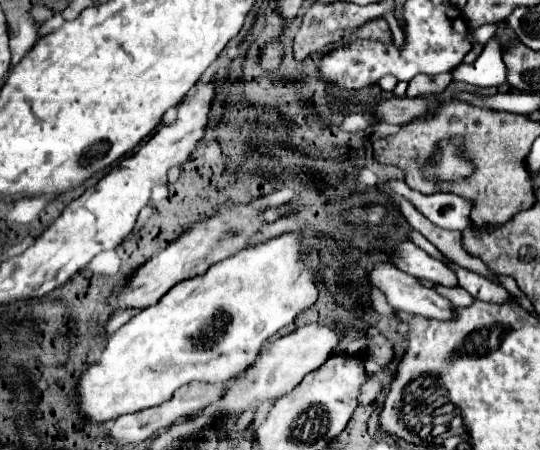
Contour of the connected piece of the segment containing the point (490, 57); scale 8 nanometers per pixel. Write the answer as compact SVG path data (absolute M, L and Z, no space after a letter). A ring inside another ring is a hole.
M502 28L496 30L496 34L484 44L482 54L476 58L474 64L466 66L460 64L452 76L458 82L468 82L474 86L498 86L498 84L508 84L506 80L506 64L502 60L502 46L500 46L500 36L504 34Z

